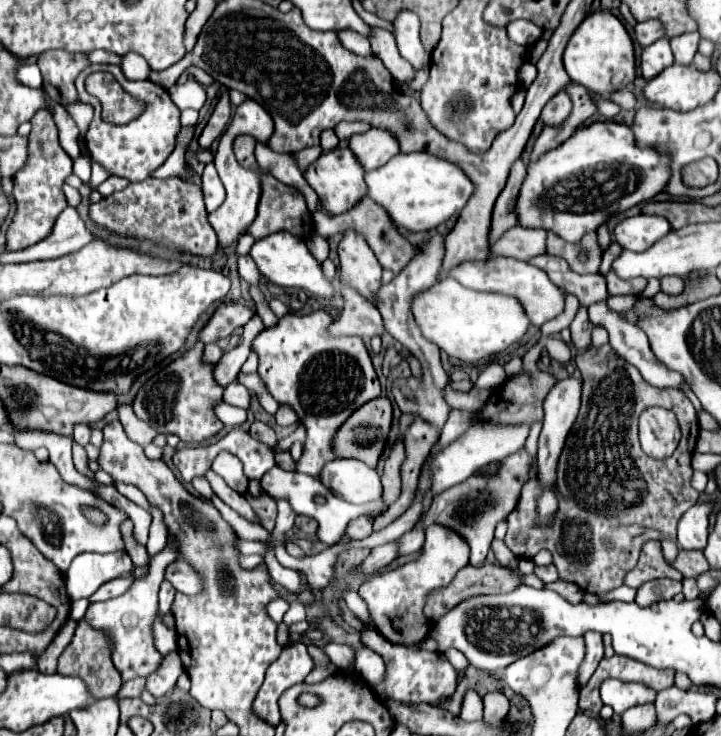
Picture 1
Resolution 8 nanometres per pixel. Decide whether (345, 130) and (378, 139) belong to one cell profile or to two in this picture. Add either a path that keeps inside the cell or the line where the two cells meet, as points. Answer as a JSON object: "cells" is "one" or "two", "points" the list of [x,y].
{"cells":"two","points":[[349,140],[351,139],[351,136],[367,132],[367,130],[370,130],[372,127]]}

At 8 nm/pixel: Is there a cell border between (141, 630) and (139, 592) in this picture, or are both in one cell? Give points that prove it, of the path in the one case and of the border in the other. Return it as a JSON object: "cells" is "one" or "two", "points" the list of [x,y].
{"cells":"one","points":[[145,622]]}

